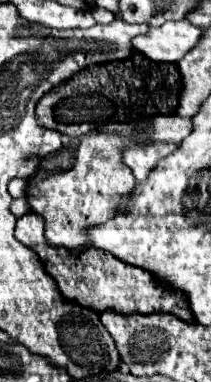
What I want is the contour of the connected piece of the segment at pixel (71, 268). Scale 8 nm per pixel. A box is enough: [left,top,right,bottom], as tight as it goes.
[16,212,194,322]

